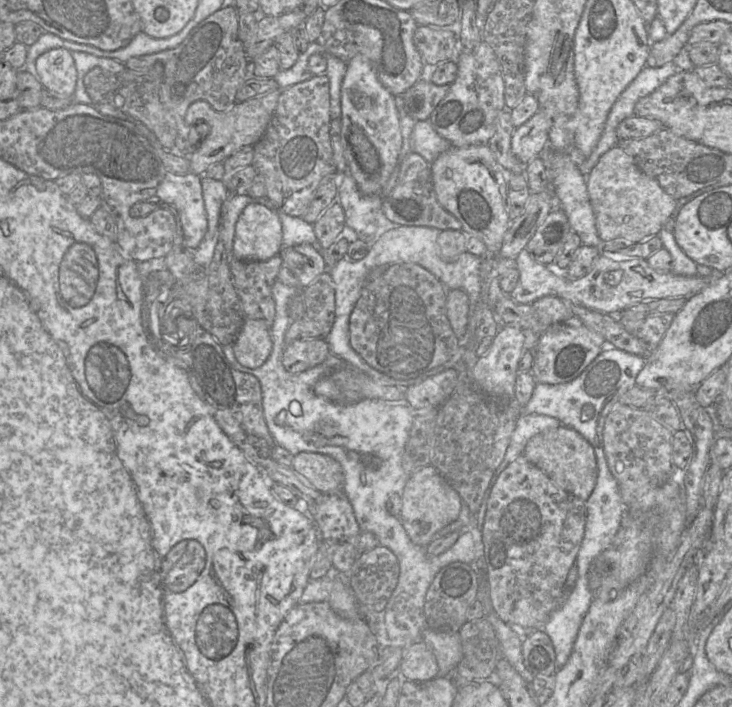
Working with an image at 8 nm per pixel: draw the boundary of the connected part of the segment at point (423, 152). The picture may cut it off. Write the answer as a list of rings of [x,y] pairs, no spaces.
[[[429,120],[415,122],[411,135],[412,151],[420,154],[429,164],[451,146],[452,144],[433,128]]]

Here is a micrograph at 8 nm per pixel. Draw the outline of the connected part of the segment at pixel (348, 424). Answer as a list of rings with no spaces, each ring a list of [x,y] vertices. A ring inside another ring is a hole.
[[[278,280],[274,283],[272,287],[272,295],[275,301],[276,314],[270,327],[273,347],[270,356],[262,366],[259,368],[247,368],[242,366],[237,361],[233,344],[229,344],[229,347],[224,345],[222,350],[235,369],[251,374],[259,380],[262,390],[264,418],[268,430],[277,445],[285,448],[293,456],[300,452],[321,453],[334,458],[340,463],[345,476],[343,492],[353,507],[354,515],[360,530],[362,532],[373,533],[377,537],[379,545],[391,550],[399,562],[400,574],[398,584],[388,600],[383,612],[383,620],[388,636],[386,646],[406,649],[408,646],[417,641],[421,641],[422,639],[422,632],[426,628],[424,614],[425,597],[428,588],[438,572],[453,562],[471,564],[476,560],[473,534],[471,531],[464,531],[456,543],[447,551],[438,556],[430,556],[425,547],[416,545],[410,540],[399,517],[392,516],[386,510],[386,501],[389,495],[394,492],[401,493],[409,479],[402,466],[402,457],[416,415],[416,410],[405,398],[394,401],[363,399],[354,404],[343,405],[317,396],[313,391],[313,386],[321,377],[344,366],[350,366],[332,353],[321,364],[300,373],[291,373],[284,368],[282,363],[282,356],[286,347],[284,337],[288,326],[292,322],[289,316],[288,305],[295,295],[301,293],[301,290],[302,289],[293,286],[288,286]],[[292,401],[298,401],[300,403],[302,408],[301,415],[295,416],[289,410]],[[280,412],[285,412],[286,414],[285,425],[278,425],[276,423],[276,416]]]

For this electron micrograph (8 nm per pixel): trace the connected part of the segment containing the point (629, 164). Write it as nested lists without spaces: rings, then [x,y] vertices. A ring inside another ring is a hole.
[[[618,146],[604,153],[587,176],[587,190],[595,214],[598,235],[603,242],[624,238],[632,242],[641,242],[657,235],[668,218],[671,217],[677,200],[667,194],[659,183],[643,173],[634,159]]]

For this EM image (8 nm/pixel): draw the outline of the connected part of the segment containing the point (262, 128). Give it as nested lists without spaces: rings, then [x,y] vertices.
[[[281,90],[257,96],[240,103],[231,109],[218,112],[204,100],[192,103],[185,114],[185,122],[189,125],[206,123],[210,127],[208,135],[201,141],[199,147],[186,158],[190,160],[190,173],[202,175],[214,163],[223,162],[236,151],[246,146],[253,146],[265,133],[274,114]]]

